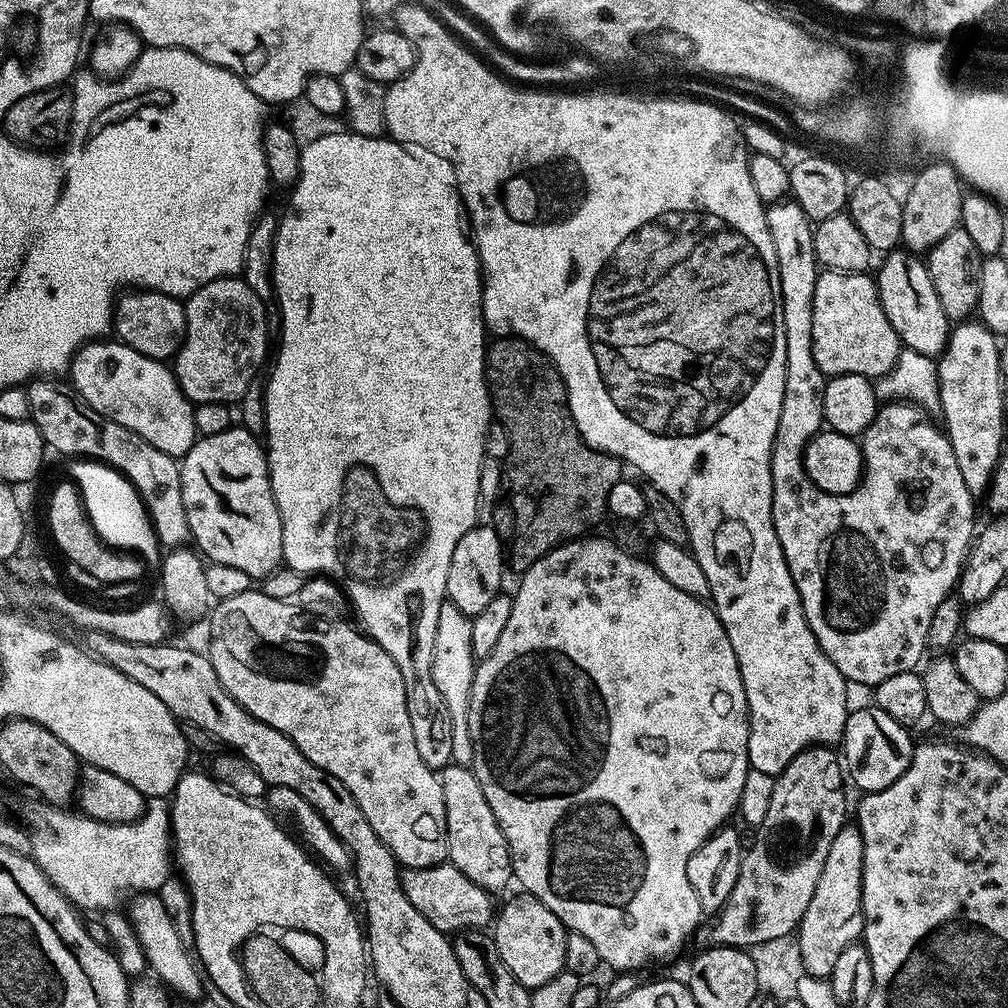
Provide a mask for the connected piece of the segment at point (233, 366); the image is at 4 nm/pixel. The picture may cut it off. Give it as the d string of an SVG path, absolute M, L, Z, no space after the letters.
M223 276L221 280L212 280L183 301L186 314L186 330L180 351L174 357L176 381L180 384L185 398L193 405L222 404L232 406L240 402L247 390L257 379L256 371L269 359L268 339L270 333L267 324L266 305L259 300L243 278Z

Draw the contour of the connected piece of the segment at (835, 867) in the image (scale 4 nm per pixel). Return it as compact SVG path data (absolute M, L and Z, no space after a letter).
M848 822L842 830L838 830L834 843L830 846L830 854L826 854L826 866L822 866L822 874L818 874L818 886L814 886L814 898L810 898L810 906L806 906L806 914L802 914L800 926L796 940L801 948L802 962L804 963L804 971L810 976L819 976L821 978L831 977L834 965L838 963L838 958L842 955L842 950L846 950L852 944L857 943L861 939L864 931L864 907L862 906L862 866L864 865L864 843L862 842L862 834L855 823Z

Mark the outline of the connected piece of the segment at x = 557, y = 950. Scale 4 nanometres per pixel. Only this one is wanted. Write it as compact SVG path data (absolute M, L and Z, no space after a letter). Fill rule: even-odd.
M519 894L504 909L499 909L494 920L496 949L504 965L518 978L526 989L534 989L550 982L557 974L565 971L566 938L568 929L564 923L541 900L527 894Z

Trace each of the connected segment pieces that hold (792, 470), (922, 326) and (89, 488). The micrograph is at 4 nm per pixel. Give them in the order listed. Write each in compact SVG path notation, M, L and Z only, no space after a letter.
M777 202L767 209L768 233L772 235L774 242L774 254L778 258L778 278L782 286L782 322L786 326L786 394L782 398L782 415L778 418L778 434L774 434L774 446L770 458L770 474L772 475L772 521L774 530L778 534L778 542L782 546L782 554L786 558L786 566L790 570L790 578L794 578L794 586L800 595L802 610L818 646L824 651L824 655L838 666L838 670L845 680L856 684L869 684L875 686L886 682L886 678L899 672L911 672L917 667L920 659L925 659L924 652L928 648L927 632L933 621L934 610L946 597L953 595L957 587L960 572L964 569L964 562L968 559L968 549L971 548L974 539L976 524L977 501L970 494L965 480L962 479L962 470L958 467L958 458L954 458L954 446L950 446L947 432L936 428L931 424L929 413L915 404L907 402L888 402L877 411L876 420L862 437L862 451L864 454L864 478L860 485L850 494L835 496L829 492L818 490L814 482L804 469L804 451L816 433L821 431L824 424L824 411L822 410L822 394L826 377L814 362L814 342L812 331L814 330L814 286L818 275L816 263L816 251L814 250L813 221L809 220L802 206L795 202Z
M893 250L883 260L880 276L877 275L875 281L880 292L882 310L886 318L890 318L890 326L894 326L903 347L918 354L939 358L948 344L950 321L947 312L942 310L934 282L930 282L929 265L907 250Z
M87 458L77 459L73 464L76 465L72 468L70 480L84 502L84 510L96 529L96 535L105 544L137 557L145 569L159 569L162 545L156 538L156 531L152 529L152 521L144 511L144 502L131 482L115 468Z

